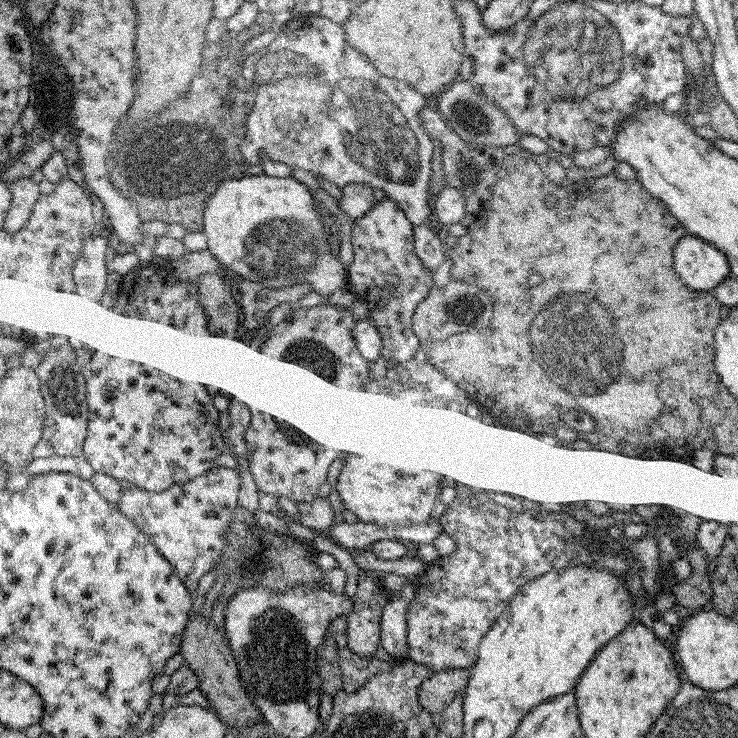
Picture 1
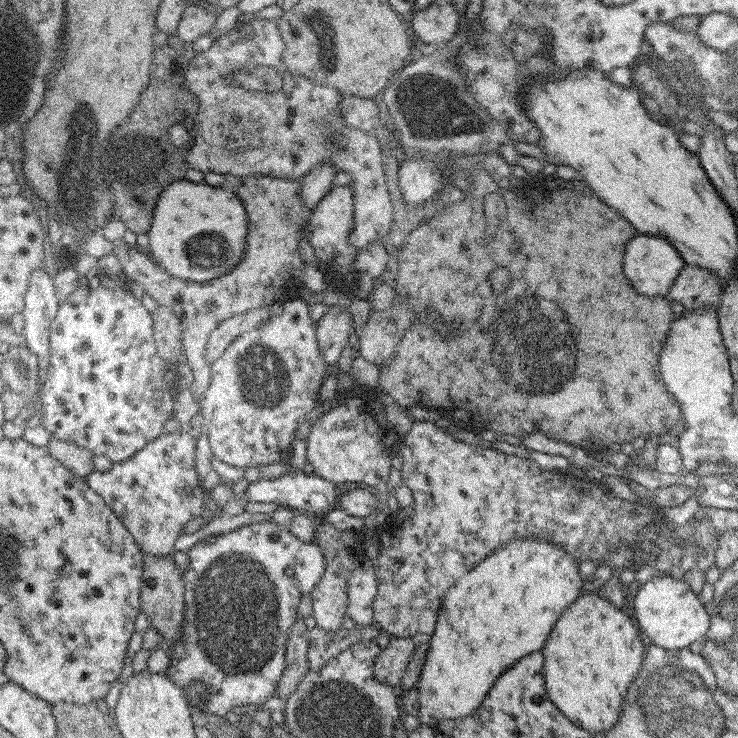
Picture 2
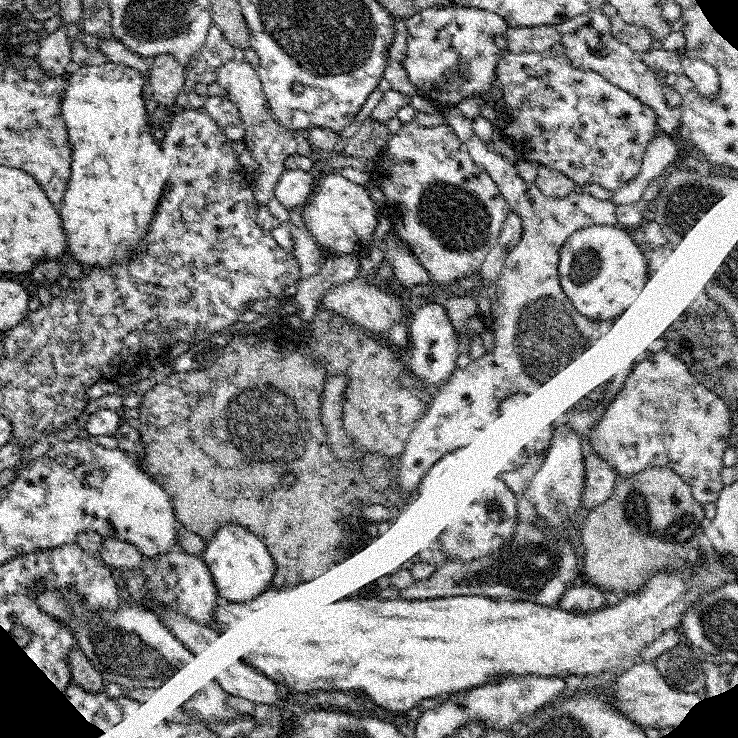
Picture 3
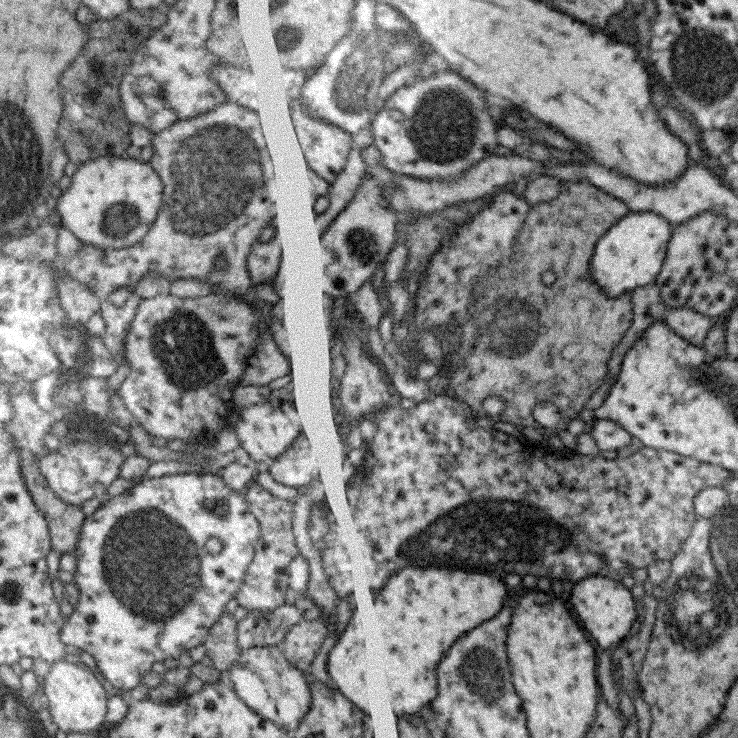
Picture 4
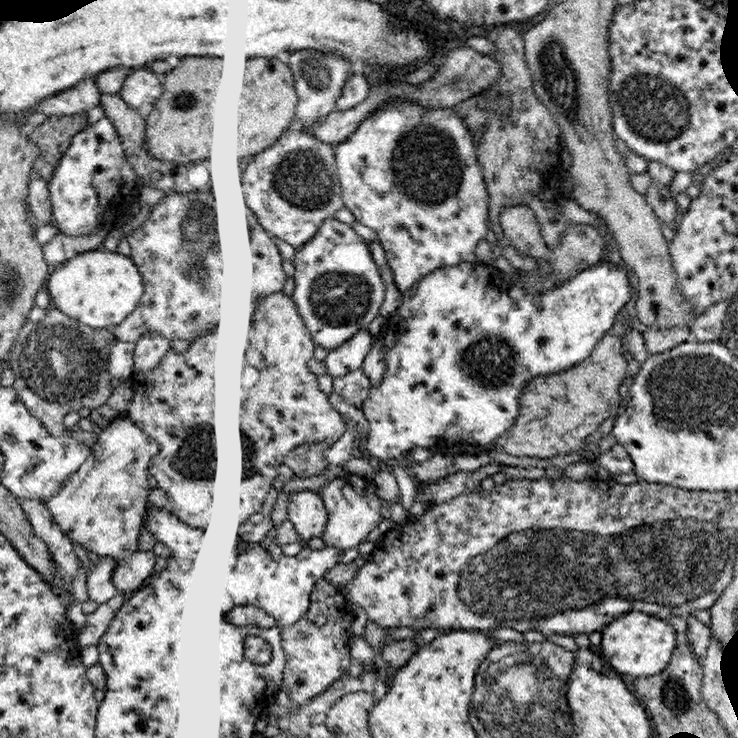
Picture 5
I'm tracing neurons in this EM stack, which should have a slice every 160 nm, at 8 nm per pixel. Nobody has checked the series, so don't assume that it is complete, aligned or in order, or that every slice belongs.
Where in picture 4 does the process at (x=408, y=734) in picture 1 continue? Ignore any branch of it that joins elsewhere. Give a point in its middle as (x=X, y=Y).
(x=275, y=690)

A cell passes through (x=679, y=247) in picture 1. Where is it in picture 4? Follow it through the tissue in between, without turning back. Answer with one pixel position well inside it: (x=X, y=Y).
(x=632, y=253)

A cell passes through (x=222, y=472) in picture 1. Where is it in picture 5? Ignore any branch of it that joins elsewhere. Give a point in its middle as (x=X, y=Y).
(x=100, y=576)

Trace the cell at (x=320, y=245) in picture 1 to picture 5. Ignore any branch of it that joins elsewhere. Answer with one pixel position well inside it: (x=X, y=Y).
(x=99, y=289)

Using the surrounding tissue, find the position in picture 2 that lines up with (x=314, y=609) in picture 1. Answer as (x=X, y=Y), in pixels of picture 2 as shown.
(x=276, y=572)

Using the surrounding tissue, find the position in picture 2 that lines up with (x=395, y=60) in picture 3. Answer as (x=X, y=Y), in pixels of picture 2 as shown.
(x=201, y=524)

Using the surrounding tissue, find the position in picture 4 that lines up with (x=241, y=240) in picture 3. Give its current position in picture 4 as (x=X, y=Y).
(x=382, y=466)

